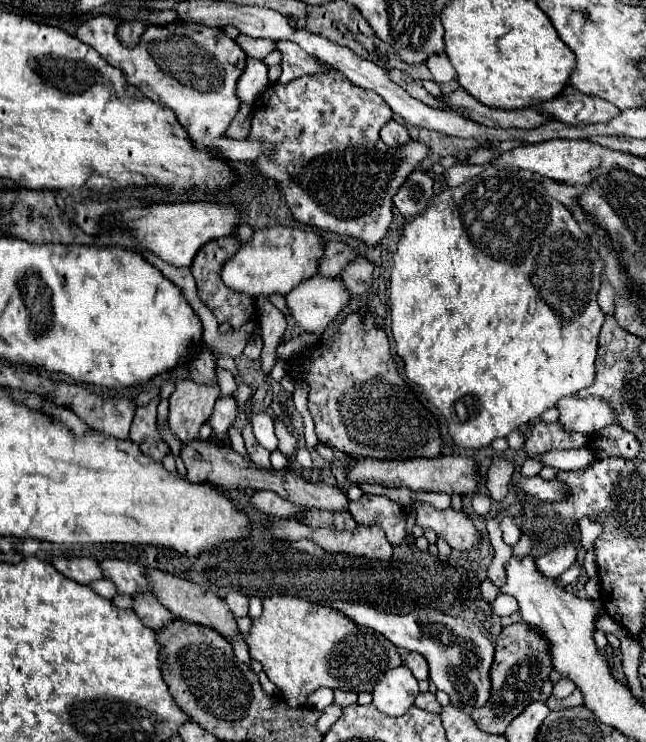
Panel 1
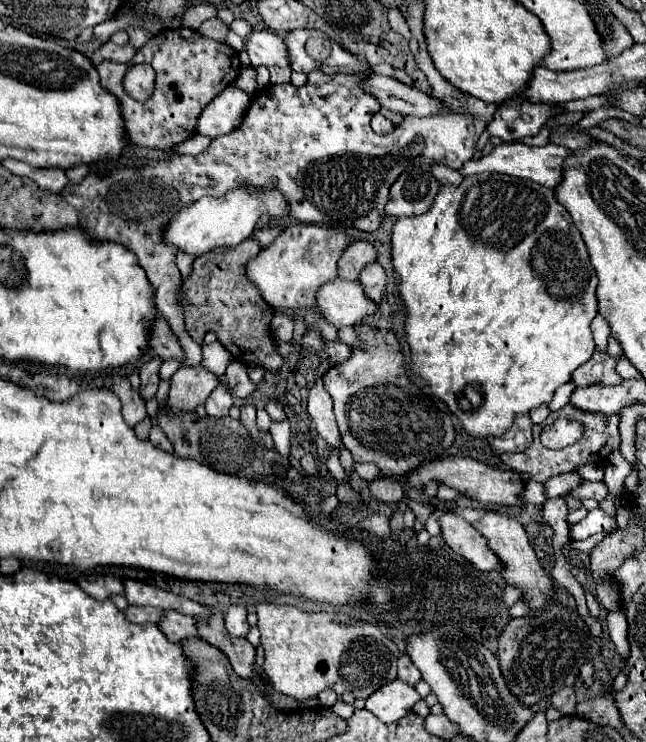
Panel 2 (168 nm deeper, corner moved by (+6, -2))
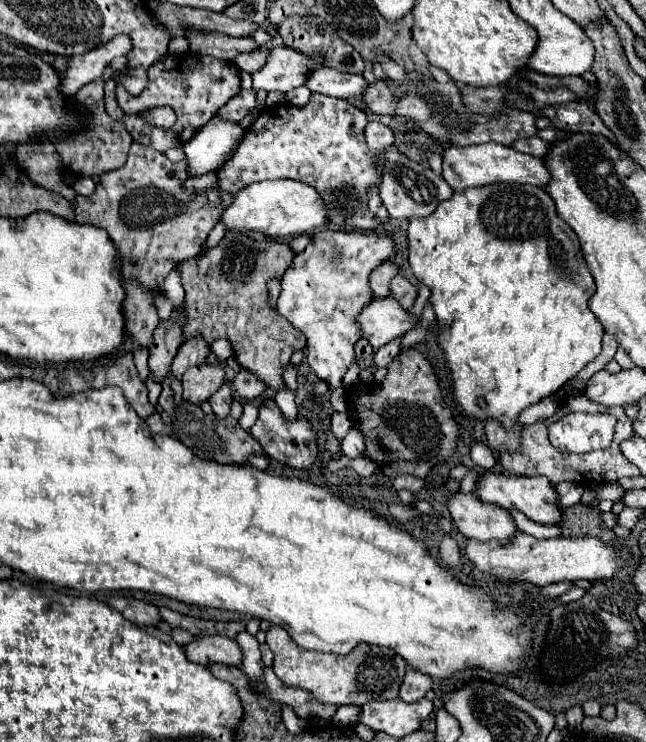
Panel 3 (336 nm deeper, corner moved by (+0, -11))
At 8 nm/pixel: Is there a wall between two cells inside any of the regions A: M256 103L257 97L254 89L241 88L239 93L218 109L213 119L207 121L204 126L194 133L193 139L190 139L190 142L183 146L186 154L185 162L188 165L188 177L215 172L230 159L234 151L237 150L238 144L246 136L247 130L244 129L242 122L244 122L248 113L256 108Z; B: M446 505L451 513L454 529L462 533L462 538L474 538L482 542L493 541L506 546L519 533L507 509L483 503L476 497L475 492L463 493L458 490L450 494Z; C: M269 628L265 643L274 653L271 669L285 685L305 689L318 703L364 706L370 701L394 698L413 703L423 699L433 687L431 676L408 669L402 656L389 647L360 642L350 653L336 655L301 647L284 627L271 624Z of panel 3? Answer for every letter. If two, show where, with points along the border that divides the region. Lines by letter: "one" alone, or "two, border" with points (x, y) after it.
A: two, border (216, 114), (229, 119), (242, 121)
B: one
C: two, border (407, 668), (399, 687), (399, 697)

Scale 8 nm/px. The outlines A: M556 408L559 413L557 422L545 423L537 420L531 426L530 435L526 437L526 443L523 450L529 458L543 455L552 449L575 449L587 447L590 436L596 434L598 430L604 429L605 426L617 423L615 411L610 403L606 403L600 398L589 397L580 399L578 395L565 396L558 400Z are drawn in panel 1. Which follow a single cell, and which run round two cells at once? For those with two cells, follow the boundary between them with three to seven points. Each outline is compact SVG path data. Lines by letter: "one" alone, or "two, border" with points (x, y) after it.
A: two, border (556, 422), (566, 430), (584, 432), (589, 436)

